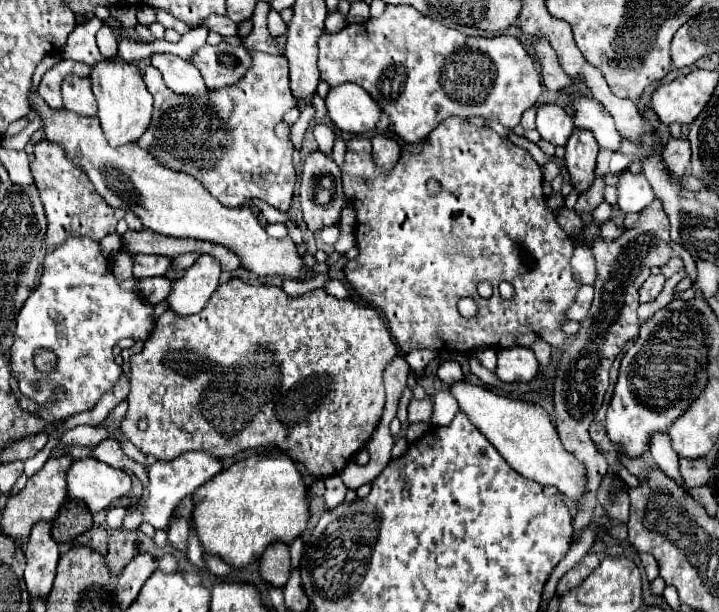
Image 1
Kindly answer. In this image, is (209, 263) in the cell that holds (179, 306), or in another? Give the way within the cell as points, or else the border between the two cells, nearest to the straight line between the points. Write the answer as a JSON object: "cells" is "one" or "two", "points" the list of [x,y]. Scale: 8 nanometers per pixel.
{"cells":"one","points":[[189,284]]}

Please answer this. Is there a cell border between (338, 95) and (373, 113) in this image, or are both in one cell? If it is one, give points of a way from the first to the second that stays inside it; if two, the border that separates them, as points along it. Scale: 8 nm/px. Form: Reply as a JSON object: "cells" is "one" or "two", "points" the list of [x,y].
{"cells":"one","points":[[356,99]]}

